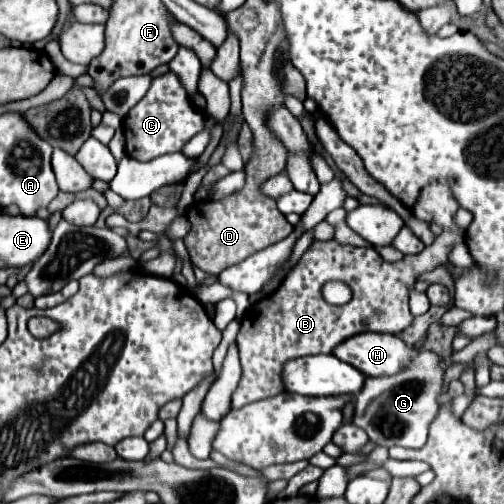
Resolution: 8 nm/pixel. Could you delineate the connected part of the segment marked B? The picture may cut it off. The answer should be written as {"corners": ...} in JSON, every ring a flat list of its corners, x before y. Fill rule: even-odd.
{"corners":[[442,232,432,246,424,248,420,254,406,256,396,264,386,262,372,246,340,246,334,240,314,242,286,280,272,294,252,304,244,314,236,338,242,378,232,394,230,410,282,394,286,390,282,368,288,360,312,354,332,354,338,344,362,332,400,334,406,330,414,320,408,308,410,286,422,272,444,264,450,248,460,240,464,240,464,236,456,232],[330,280,342,280,352,288,354,296,346,306,332,306,324,302,320,290]]}

